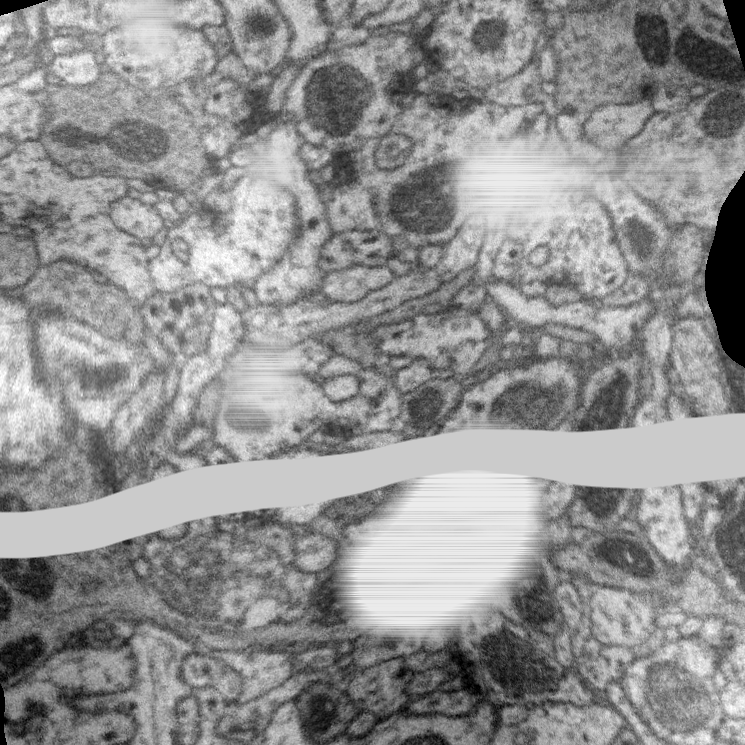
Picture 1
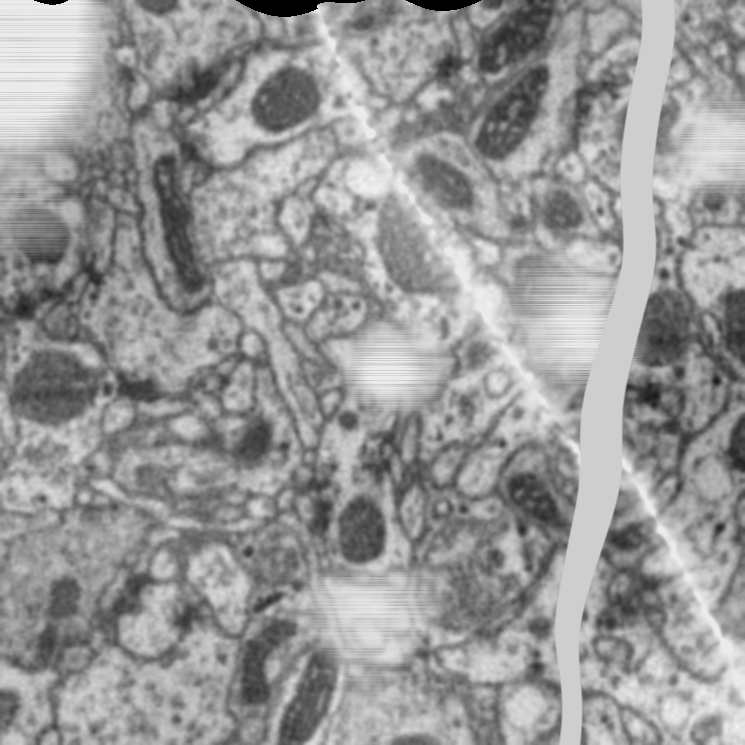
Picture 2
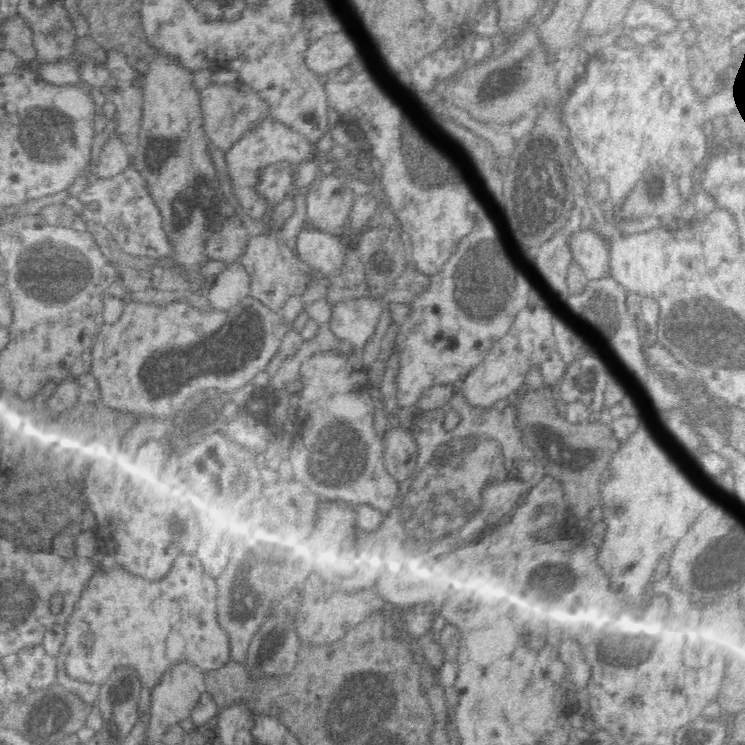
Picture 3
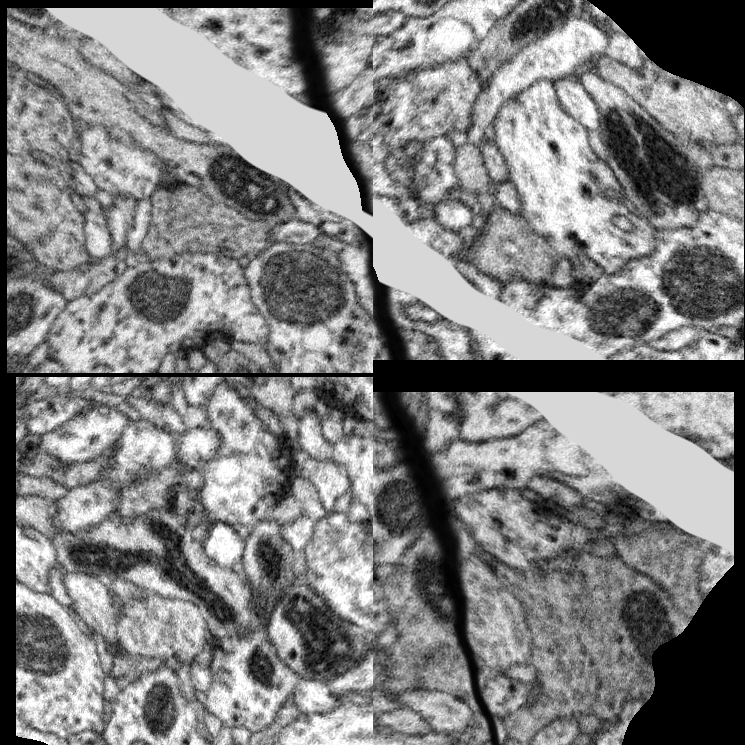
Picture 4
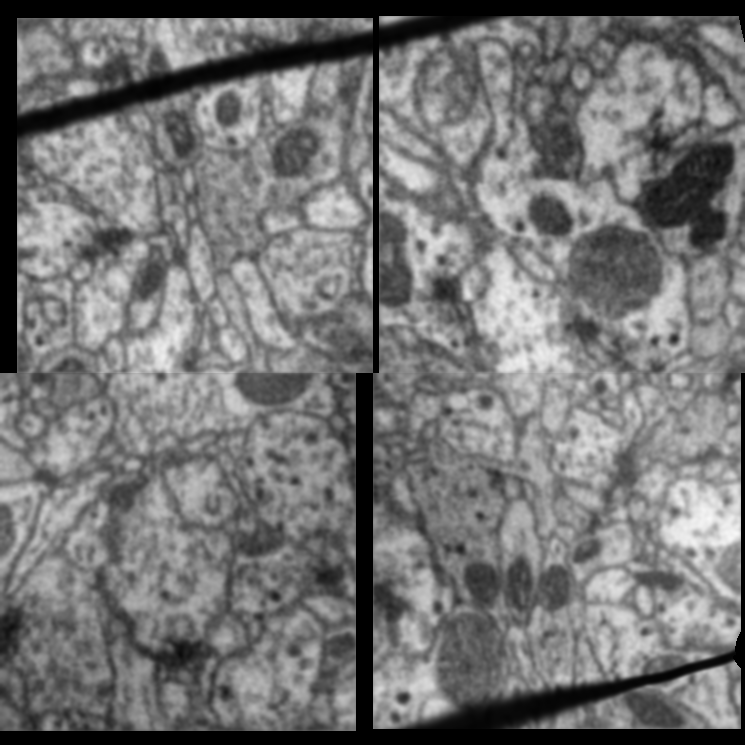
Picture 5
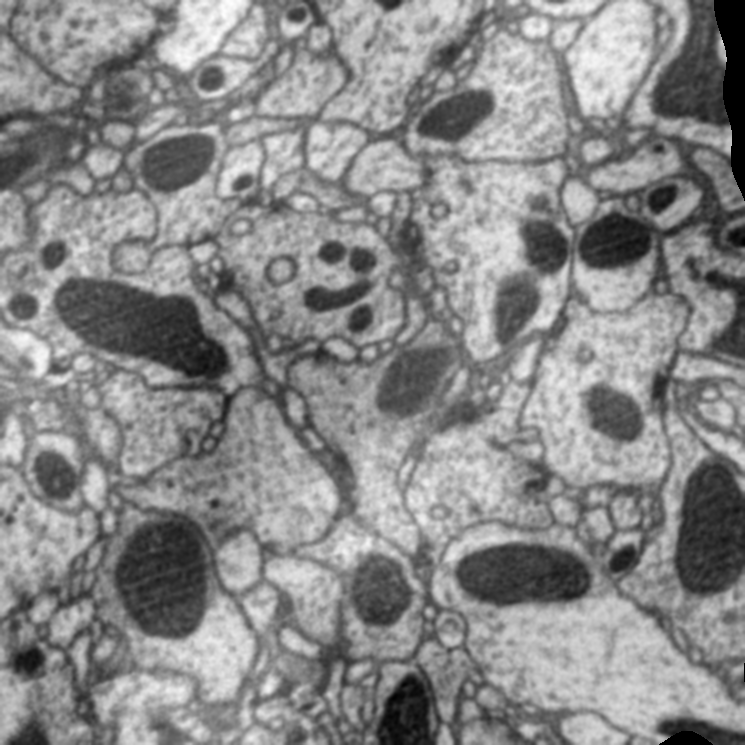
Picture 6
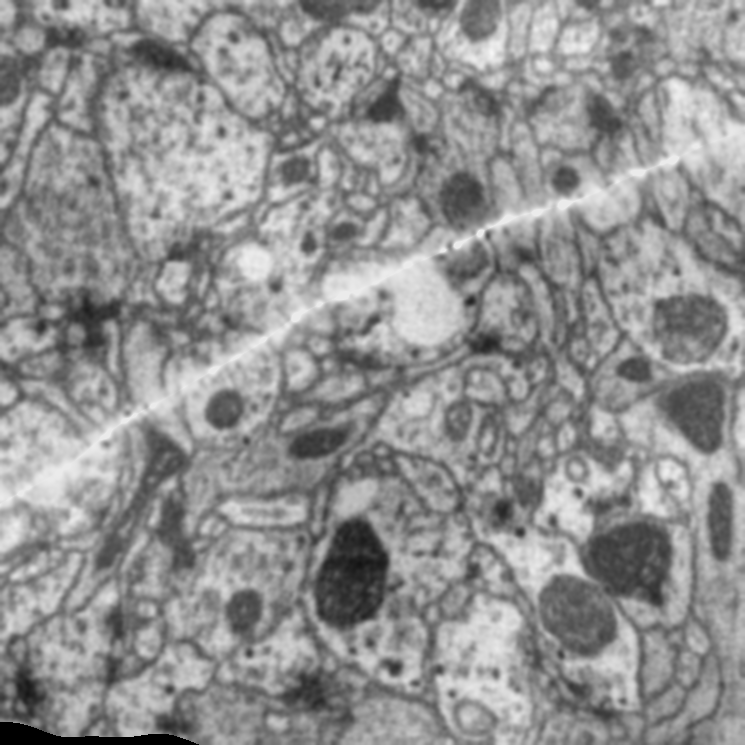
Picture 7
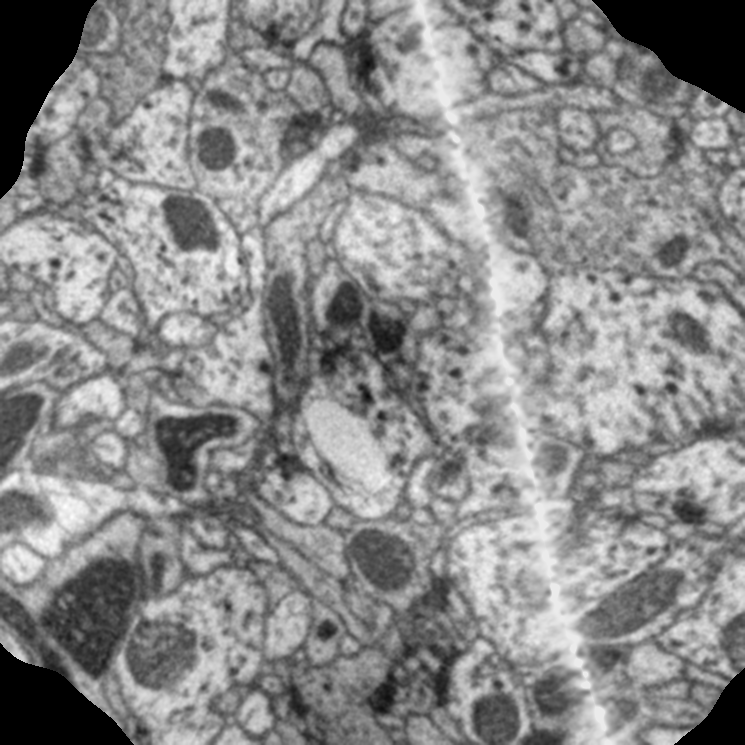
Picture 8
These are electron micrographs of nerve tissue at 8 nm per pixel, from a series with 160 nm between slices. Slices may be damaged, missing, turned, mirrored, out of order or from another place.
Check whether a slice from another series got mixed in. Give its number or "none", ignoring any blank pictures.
6

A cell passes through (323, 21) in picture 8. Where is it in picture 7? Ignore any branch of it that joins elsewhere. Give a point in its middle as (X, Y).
(16, 607)

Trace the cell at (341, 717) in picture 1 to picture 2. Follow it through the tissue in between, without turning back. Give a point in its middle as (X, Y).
(527, 484)

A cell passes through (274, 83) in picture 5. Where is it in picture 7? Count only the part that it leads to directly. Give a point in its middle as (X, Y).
(302, 370)

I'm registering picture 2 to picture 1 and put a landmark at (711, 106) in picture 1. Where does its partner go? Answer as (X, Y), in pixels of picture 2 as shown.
(147, 2)

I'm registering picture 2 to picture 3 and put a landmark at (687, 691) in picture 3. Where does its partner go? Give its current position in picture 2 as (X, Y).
(731, 734)

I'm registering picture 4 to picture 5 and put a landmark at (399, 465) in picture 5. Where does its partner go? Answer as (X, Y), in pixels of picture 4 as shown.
(140, 257)

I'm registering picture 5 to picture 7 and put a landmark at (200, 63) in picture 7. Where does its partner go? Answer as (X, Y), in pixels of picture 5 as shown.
(155, 470)

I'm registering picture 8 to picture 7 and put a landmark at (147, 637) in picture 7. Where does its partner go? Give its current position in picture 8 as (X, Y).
(245, 62)

